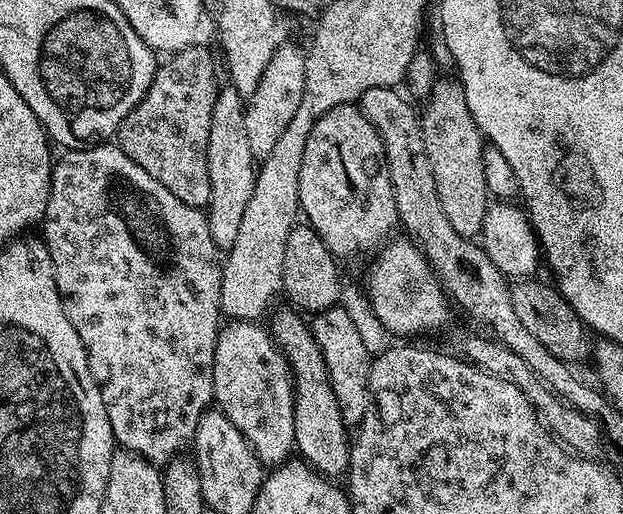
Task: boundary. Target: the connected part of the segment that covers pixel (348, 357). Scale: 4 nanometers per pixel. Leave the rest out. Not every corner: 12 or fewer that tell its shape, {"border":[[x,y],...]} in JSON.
{"border":[[341,305],[311,319],[349,429],[369,408],[371,354]]}

